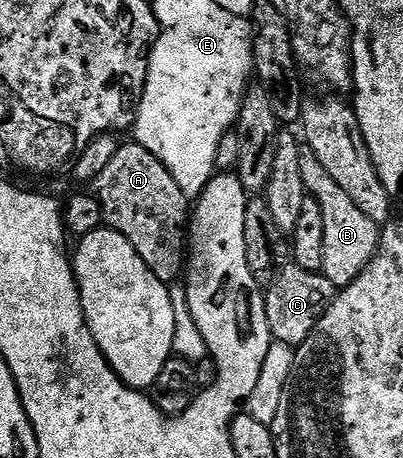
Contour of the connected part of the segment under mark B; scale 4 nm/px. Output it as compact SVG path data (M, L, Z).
M308 149L301 153L301 181L305 181L307 194L315 198L317 205L321 205L321 217L325 217L325 261L321 273L333 281L336 289L348 287L379 250L380 224L361 213L352 198L329 177L328 170Z

